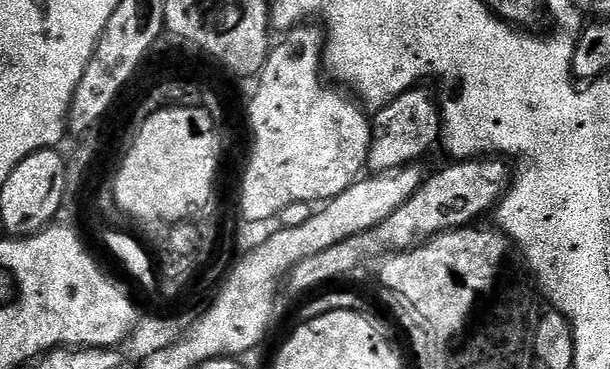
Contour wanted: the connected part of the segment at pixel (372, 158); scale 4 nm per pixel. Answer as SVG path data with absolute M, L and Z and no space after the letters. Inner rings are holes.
M424 88L407 90L387 106L379 107L374 114L372 147L368 153L367 169L372 172L391 172L401 166L415 163L432 145L442 138L440 107L428 99ZM376 114L376 118L375 118Z

